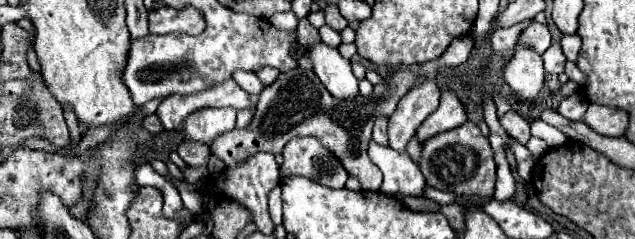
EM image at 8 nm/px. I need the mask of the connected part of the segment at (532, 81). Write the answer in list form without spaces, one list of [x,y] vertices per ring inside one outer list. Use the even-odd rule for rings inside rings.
[[[518,44],[514,58],[504,68],[504,80],[520,98],[536,98],[544,84],[542,56],[534,48]]]

